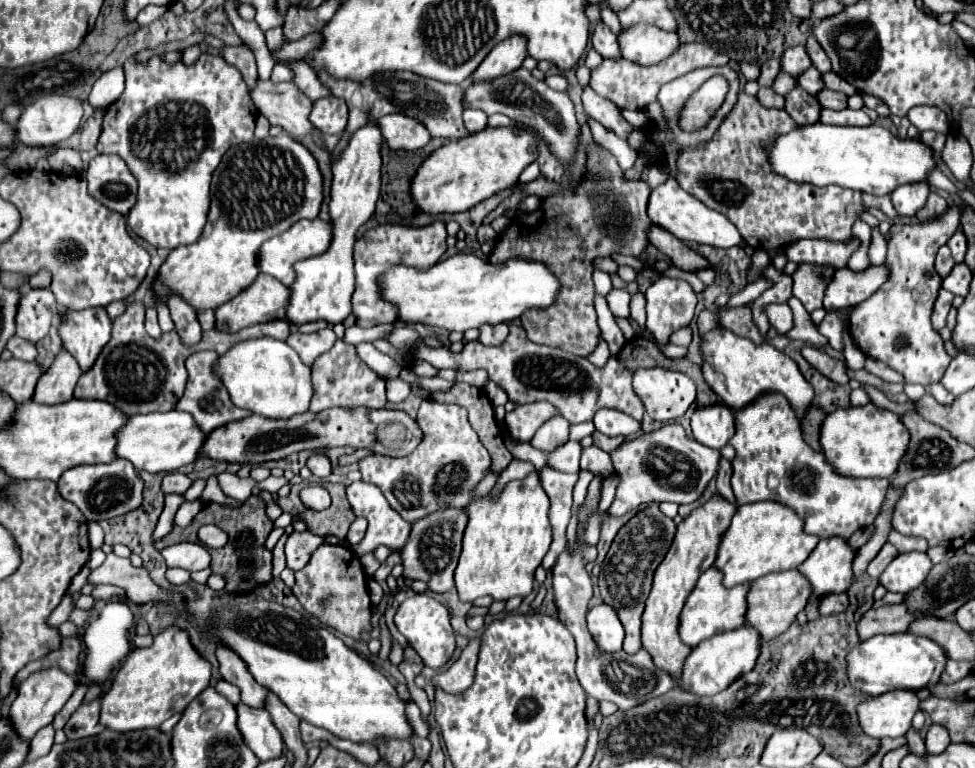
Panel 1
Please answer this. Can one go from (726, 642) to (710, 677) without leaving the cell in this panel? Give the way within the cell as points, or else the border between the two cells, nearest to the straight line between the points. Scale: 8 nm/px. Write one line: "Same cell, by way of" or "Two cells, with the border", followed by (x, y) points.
Same cell, by way of (712, 664)

